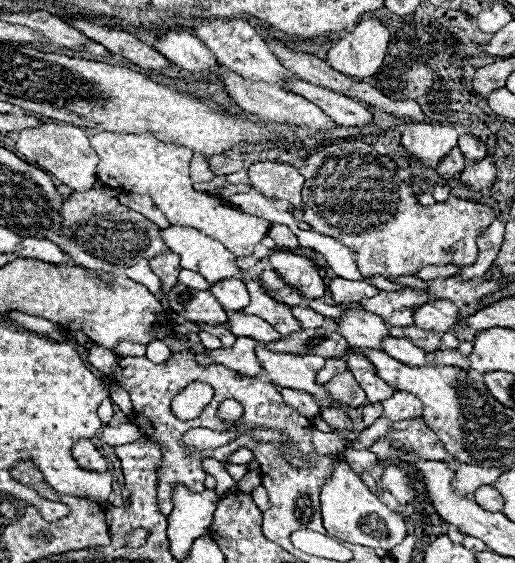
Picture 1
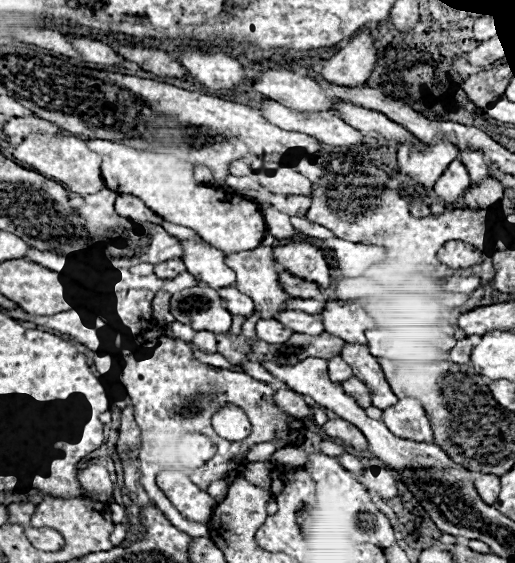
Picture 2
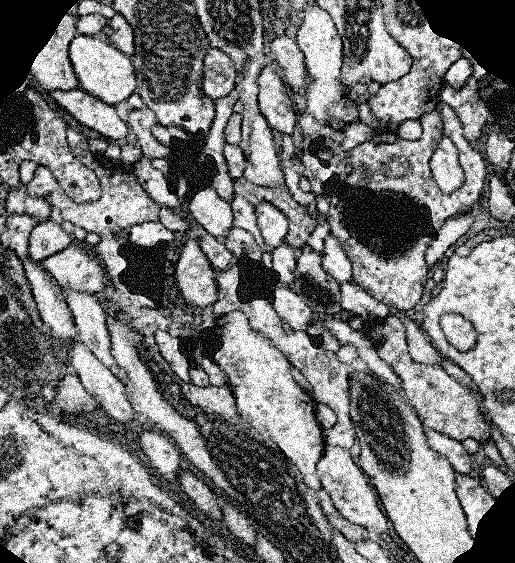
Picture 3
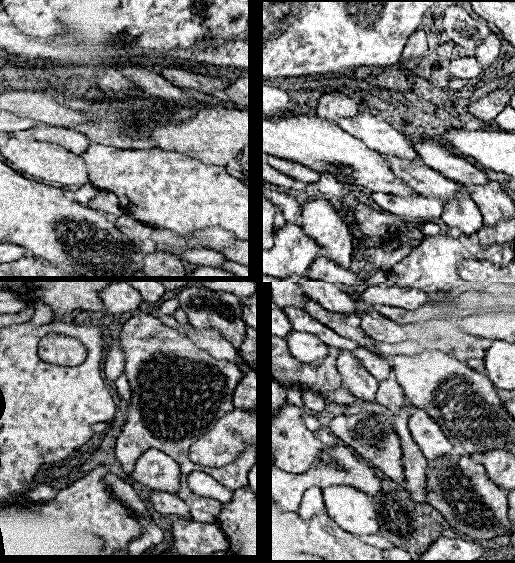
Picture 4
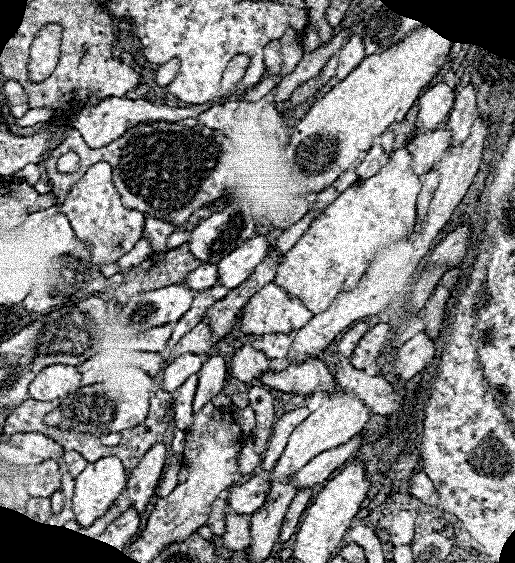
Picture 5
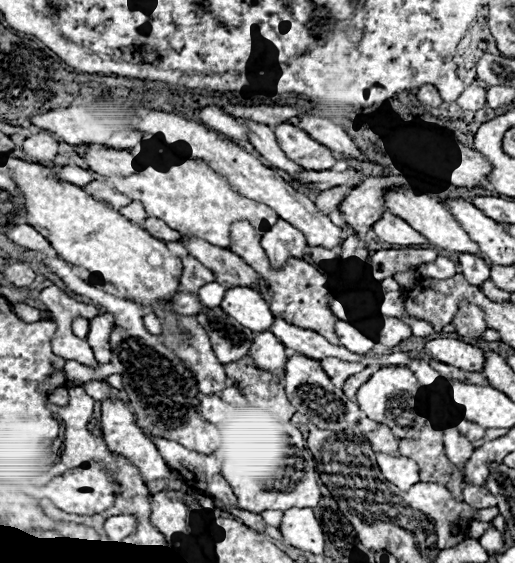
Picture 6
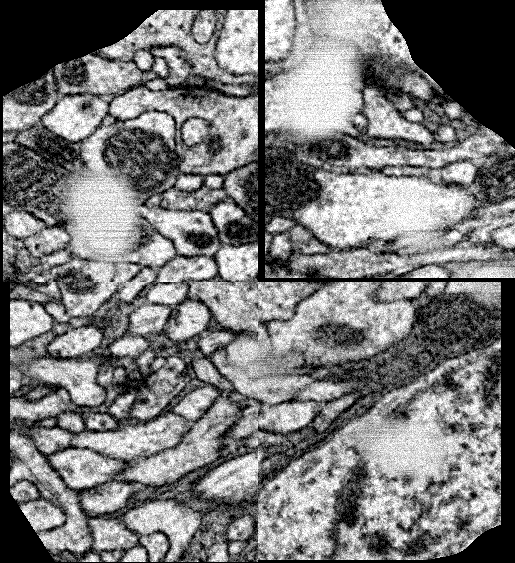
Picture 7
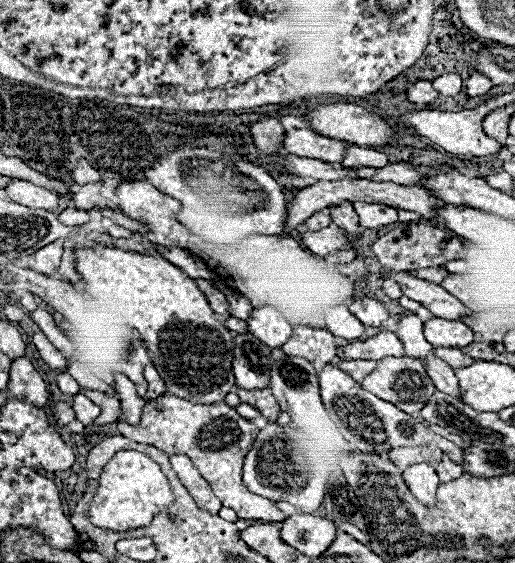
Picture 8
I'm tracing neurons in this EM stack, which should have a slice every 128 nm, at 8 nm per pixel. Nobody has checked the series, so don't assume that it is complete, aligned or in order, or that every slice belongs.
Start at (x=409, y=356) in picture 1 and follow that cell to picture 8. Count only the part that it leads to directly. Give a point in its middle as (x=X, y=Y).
(x=339, y=320)

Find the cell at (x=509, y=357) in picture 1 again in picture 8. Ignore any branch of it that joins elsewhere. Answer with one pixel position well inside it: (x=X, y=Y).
(x=485, y=386)

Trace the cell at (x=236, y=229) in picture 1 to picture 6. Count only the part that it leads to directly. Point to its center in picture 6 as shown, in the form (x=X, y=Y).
(x=194, y=200)

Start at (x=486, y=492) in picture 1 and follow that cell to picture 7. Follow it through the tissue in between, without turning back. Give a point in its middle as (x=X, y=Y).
(x=19, y=291)

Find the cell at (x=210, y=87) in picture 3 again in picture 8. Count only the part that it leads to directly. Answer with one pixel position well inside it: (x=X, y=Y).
(x=423, y=480)

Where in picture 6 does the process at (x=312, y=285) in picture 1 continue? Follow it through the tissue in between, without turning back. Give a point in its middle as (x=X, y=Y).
(x=362, y=209)

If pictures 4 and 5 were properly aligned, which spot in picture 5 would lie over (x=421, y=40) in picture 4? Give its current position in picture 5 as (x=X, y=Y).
(x=442, y=505)

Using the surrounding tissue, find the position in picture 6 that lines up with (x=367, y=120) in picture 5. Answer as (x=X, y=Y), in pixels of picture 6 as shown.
(x=79, y=204)

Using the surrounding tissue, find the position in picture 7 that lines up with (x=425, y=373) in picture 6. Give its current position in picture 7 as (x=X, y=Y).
(x=80, y=316)

